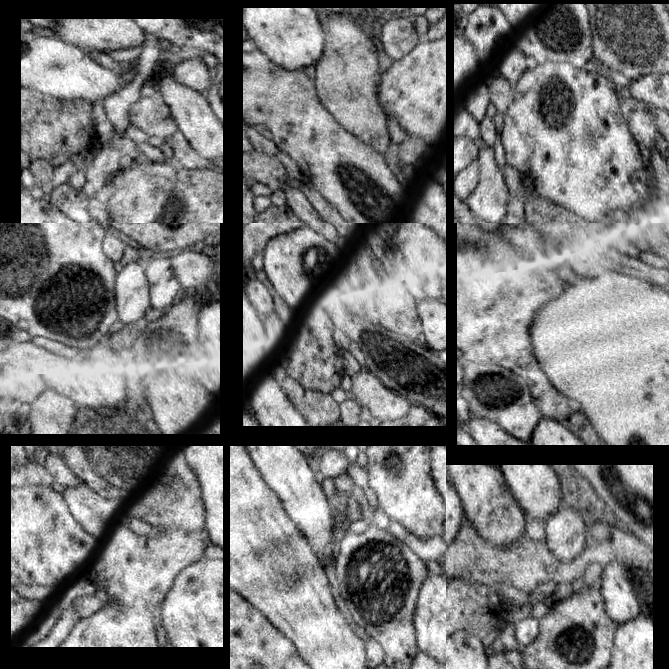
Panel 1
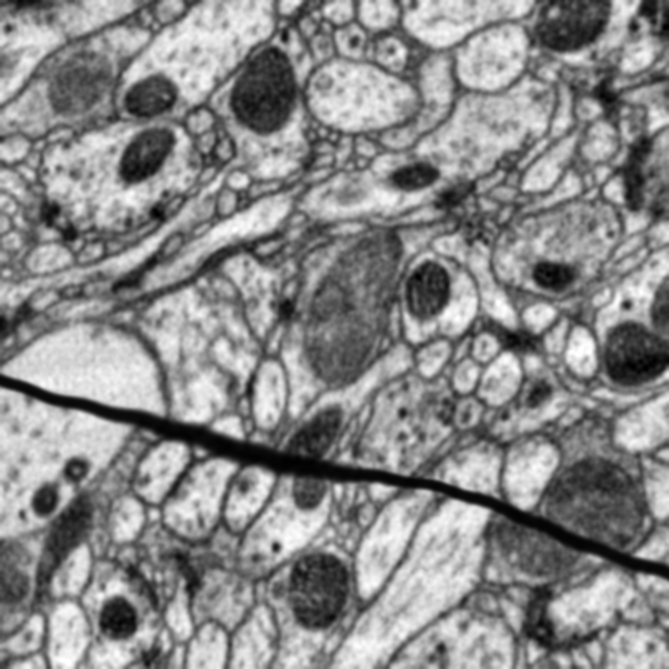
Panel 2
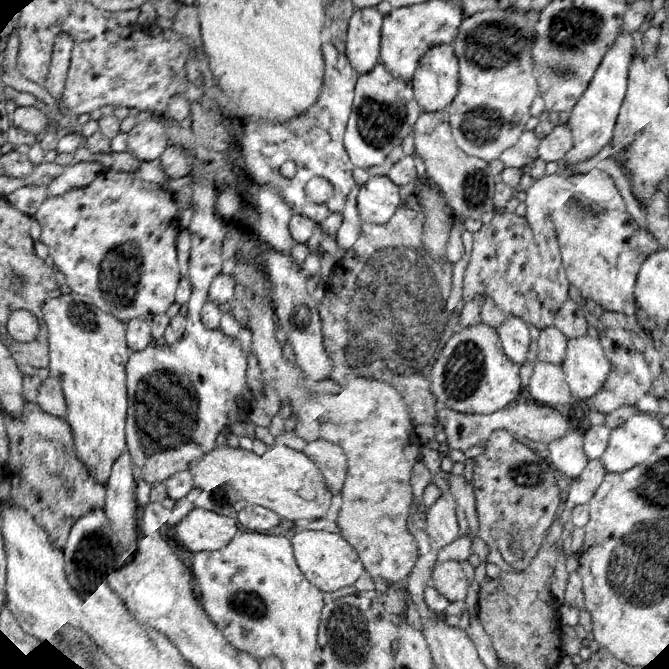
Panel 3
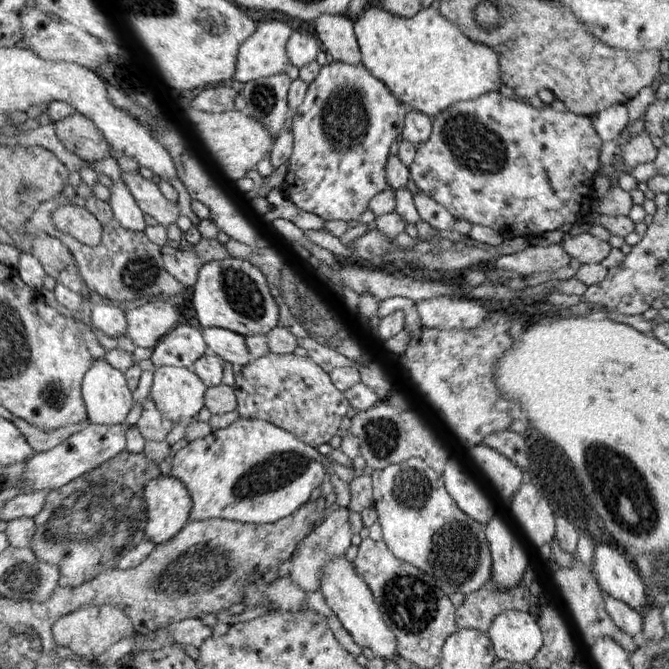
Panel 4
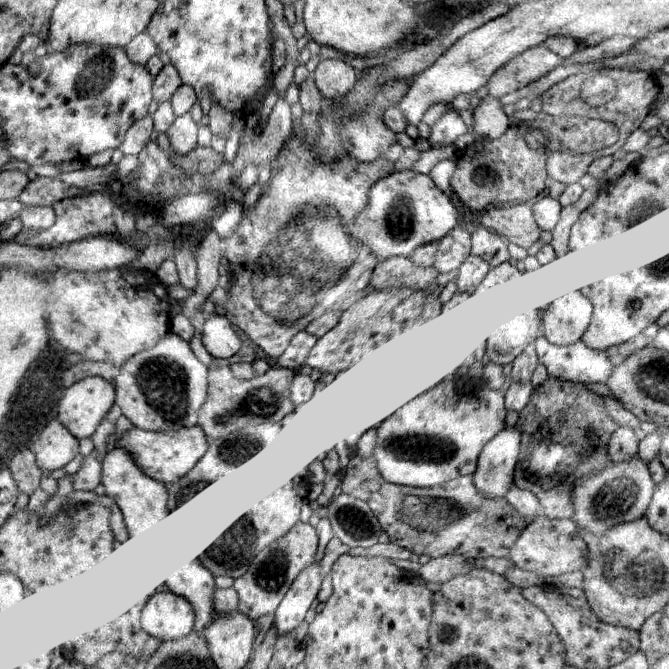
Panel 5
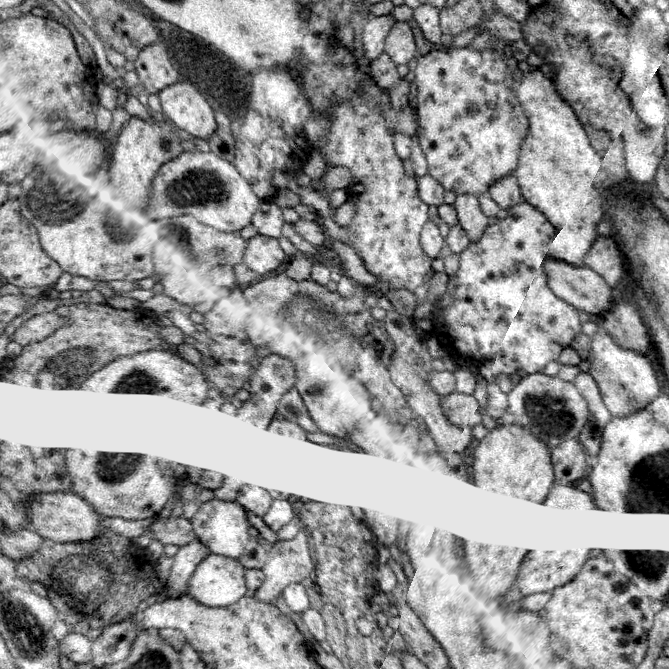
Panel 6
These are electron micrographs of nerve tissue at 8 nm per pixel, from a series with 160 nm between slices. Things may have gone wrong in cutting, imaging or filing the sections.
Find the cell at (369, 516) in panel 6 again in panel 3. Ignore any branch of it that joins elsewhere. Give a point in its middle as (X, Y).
(442, 530)

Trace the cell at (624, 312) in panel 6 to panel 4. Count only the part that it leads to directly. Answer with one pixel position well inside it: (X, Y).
(302, 50)

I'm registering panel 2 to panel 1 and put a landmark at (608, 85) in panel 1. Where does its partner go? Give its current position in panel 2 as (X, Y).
(94, 136)

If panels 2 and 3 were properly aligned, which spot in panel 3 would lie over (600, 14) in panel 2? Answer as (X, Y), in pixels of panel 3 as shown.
(367, 655)

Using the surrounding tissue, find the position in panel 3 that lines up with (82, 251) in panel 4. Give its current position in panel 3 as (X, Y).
(534, 523)

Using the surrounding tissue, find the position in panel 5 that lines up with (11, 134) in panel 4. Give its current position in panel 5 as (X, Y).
(607, 57)

